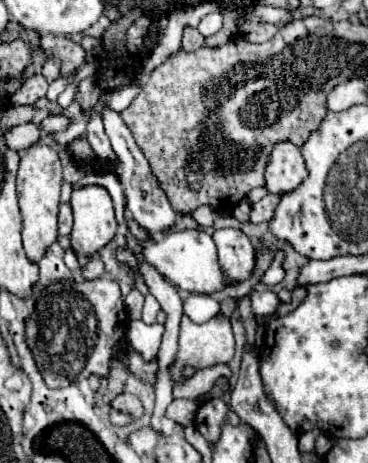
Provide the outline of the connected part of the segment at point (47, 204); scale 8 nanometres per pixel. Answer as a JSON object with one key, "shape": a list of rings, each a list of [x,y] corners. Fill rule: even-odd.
{"shape":[[[34,144],[22,152],[16,190],[22,210],[22,242],[28,260],[38,264],[44,252],[58,240],[58,206],[60,206],[60,186],[62,186],[62,164],[52,146]]]}

